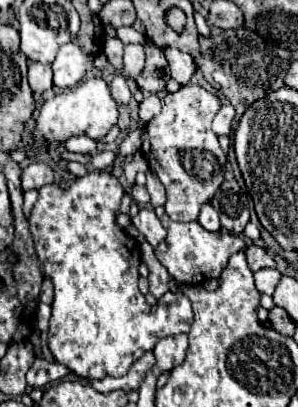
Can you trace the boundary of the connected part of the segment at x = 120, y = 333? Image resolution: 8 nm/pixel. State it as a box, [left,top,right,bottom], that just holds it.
[30,170,194,378]

